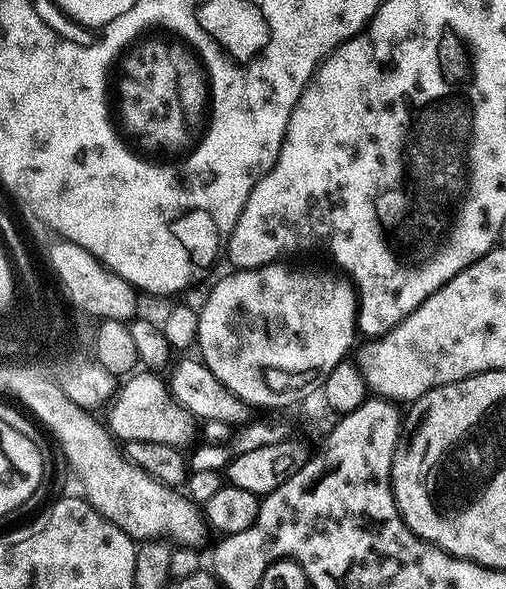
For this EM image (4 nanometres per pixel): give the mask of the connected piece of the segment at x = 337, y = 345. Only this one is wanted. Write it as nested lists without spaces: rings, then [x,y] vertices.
[[[278,263],[275,265],[265,265],[262,269],[239,269],[230,272],[230,277],[225,277],[213,290],[209,293],[209,298],[205,301],[205,306],[200,307],[197,314],[198,317],[198,331],[196,344],[201,347],[201,353],[199,353],[200,360],[205,362],[205,366],[212,371],[212,373],[219,373],[221,375],[221,383],[229,390],[230,393],[239,389],[239,395],[245,395],[245,400],[248,397],[253,397],[255,389],[234,381],[233,375],[231,375],[231,367],[227,365],[227,361],[223,363],[217,363],[217,343],[223,343],[219,341],[219,333],[221,333],[221,327],[227,325],[229,319],[233,319],[233,307],[243,307],[243,315],[251,315],[247,311],[247,307],[251,311],[257,311],[261,315],[261,311],[265,313],[265,317],[269,321],[273,321],[271,325],[271,331],[273,331],[273,337],[277,337],[279,345],[273,345],[273,347],[281,347],[279,351],[287,349],[289,353],[285,355],[287,361],[281,361],[277,357],[277,365],[285,367],[285,369],[291,369],[291,371],[297,371],[297,369],[313,369],[313,367],[323,367],[323,371],[333,370],[340,361],[346,360],[349,348],[352,350],[353,345],[353,333],[355,337],[355,324],[357,321],[357,306],[355,302],[355,293],[348,284],[339,285],[329,279],[323,279],[315,273],[300,273],[297,269],[288,269],[288,264]]]

